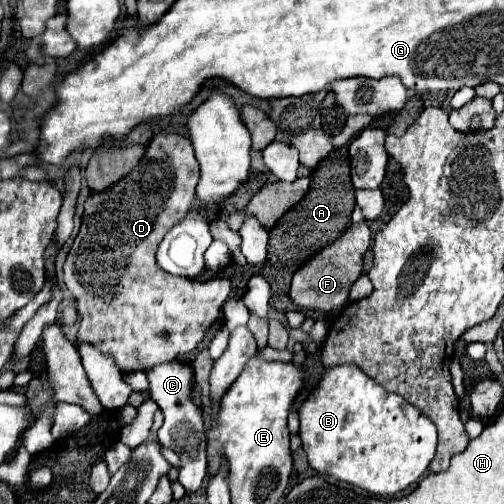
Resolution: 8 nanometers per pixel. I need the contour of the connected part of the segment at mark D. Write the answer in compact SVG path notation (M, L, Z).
M159 133L149 143L143 161L127 177L103 193L93 193L85 203L83 225L65 259L63 279L67 289L75 295L81 313L77 339L93 343L103 353L111 353L121 371L145 371L145 367L155 363L191 353L219 317L219 311L232 291L229 278L216 277L199 282L163 273L155 267L155 249L165 233L189 213L197 181L199 165L191 141L183 135Z

